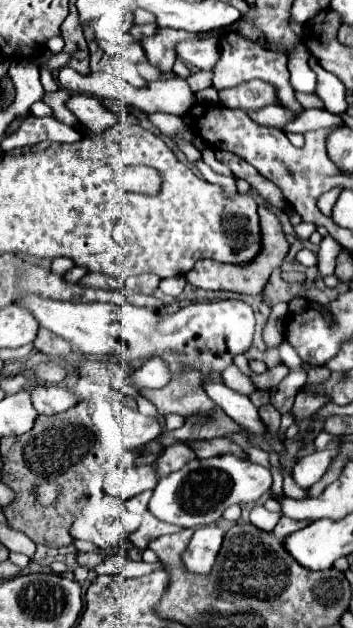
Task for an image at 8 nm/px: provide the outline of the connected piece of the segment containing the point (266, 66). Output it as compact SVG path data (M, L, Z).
M229 32L221 38L221 62L217 62L215 70L213 70L213 86L217 90L223 88L233 88L241 82L259 78L271 86L277 88L277 100L281 106L293 106L293 110L303 110L301 104L295 100L295 90L289 84L289 70L287 70L287 56L285 54L275 54L271 50L265 50L263 46L259 46L257 42L237 34L237 32Z

